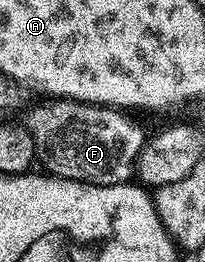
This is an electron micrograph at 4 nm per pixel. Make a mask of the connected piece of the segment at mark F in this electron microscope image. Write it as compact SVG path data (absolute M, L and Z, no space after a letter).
M50 98L45 102L46 104L38 104L35 108L30 108L26 112L26 121L24 127L30 133L30 138L34 143L34 154L37 163L42 163L41 171L51 176L59 176L60 178L68 178L69 180L79 180L85 184L125 184L133 181L136 176L136 165L139 163L139 156L142 153L142 148L145 147L148 141L147 133L142 133L142 128L134 120L129 120L125 111L108 108L101 104L87 104L80 100L64 100L61 98Z

